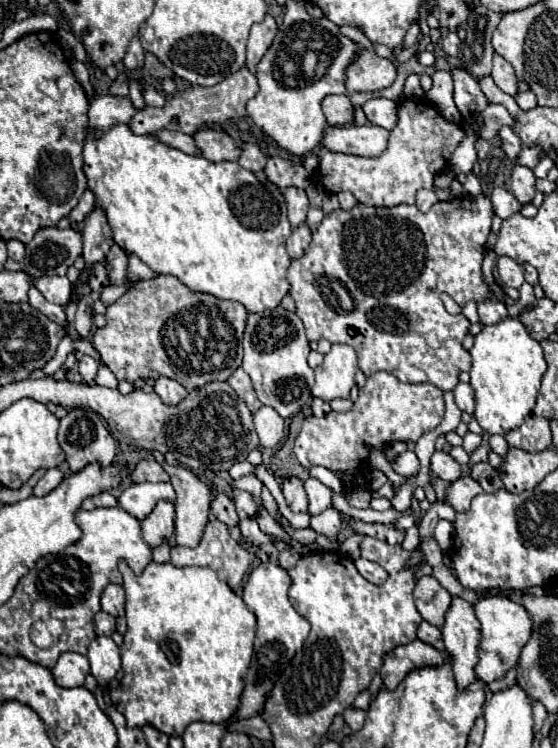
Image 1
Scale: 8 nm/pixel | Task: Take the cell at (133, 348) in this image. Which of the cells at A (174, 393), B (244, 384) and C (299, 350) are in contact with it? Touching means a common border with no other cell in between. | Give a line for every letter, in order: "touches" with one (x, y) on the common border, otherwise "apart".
A: touches (174, 380)
B: touches (232, 372)
C: touches (242, 339)

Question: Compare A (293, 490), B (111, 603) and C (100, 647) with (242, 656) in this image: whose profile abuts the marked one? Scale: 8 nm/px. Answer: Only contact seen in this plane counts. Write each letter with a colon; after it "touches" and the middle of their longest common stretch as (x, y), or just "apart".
A: apart
B: touches (124, 599)
C: touches (120, 667)

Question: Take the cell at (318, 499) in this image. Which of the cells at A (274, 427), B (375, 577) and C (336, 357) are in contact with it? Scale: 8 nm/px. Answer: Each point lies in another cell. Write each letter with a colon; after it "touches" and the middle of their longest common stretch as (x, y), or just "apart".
A: apart
B: apart
C: apart

